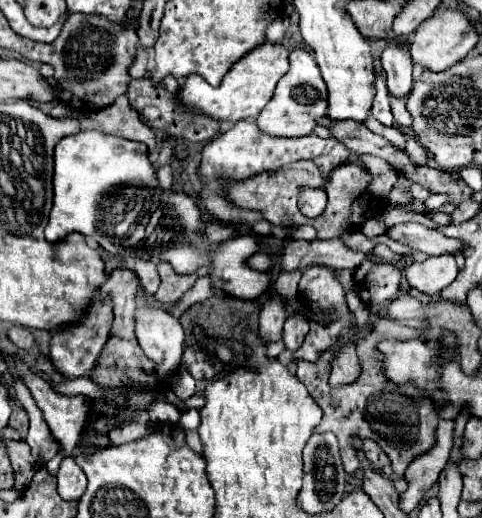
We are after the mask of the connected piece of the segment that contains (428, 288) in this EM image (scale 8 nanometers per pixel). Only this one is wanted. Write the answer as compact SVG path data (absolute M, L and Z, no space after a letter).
M428 257L426 261L412 263L406 269L408 285L426 295L438 295L456 279L456 275L458 265L454 257Z

